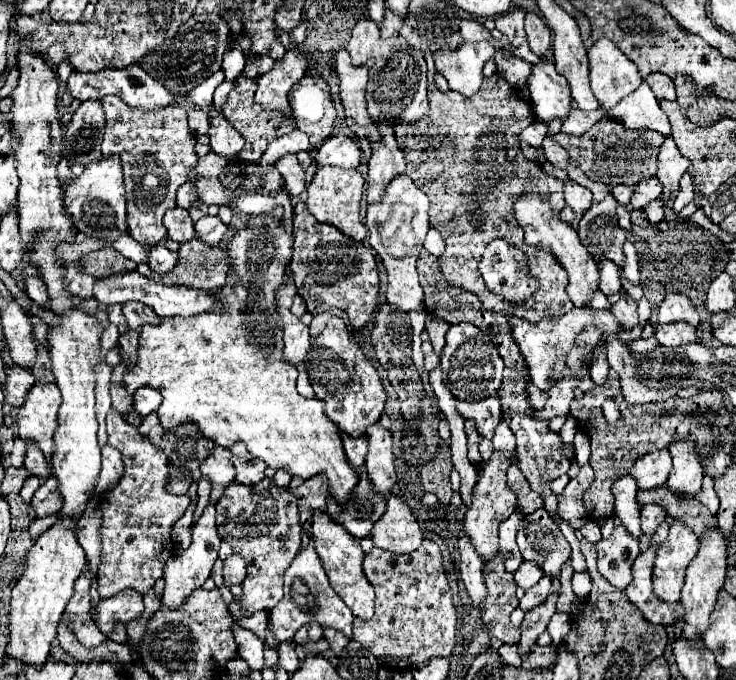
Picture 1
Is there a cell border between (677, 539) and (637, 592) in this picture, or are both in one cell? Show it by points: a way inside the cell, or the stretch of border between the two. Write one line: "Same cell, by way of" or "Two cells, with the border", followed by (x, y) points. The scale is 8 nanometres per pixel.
Two cells, with the border (670, 525), (668, 538), (657, 548), (652, 582), (654, 592), (660, 600), (664, 600), (664, 602), (669, 604), (680, 604)

